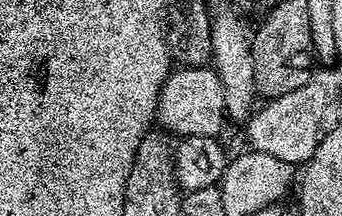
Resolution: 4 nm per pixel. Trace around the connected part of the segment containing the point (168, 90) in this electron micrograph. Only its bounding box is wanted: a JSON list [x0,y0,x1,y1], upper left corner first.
[157,66,227,137]

